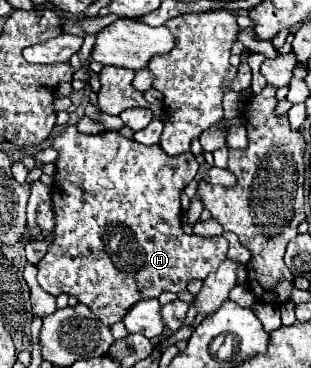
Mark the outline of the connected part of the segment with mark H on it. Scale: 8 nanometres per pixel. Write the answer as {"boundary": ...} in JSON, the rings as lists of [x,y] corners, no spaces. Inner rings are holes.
{"boundary":[[[67,125],[65,131],[53,139],[53,149],[59,153],[51,187],[55,241],[37,265],[39,285],[53,297],[61,293],[73,295],[79,303],[87,305],[103,325],[113,325],[121,321],[137,301],[159,297],[163,291],[179,293],[191,279],[205,279],[227,259],[229,243],[225,237],[187,235],[181,225],[179,197],[199,169],[193,153],[169,157],[159,145],[147,147],[125,139],[117,131],[83,135],[75,125]]]}

